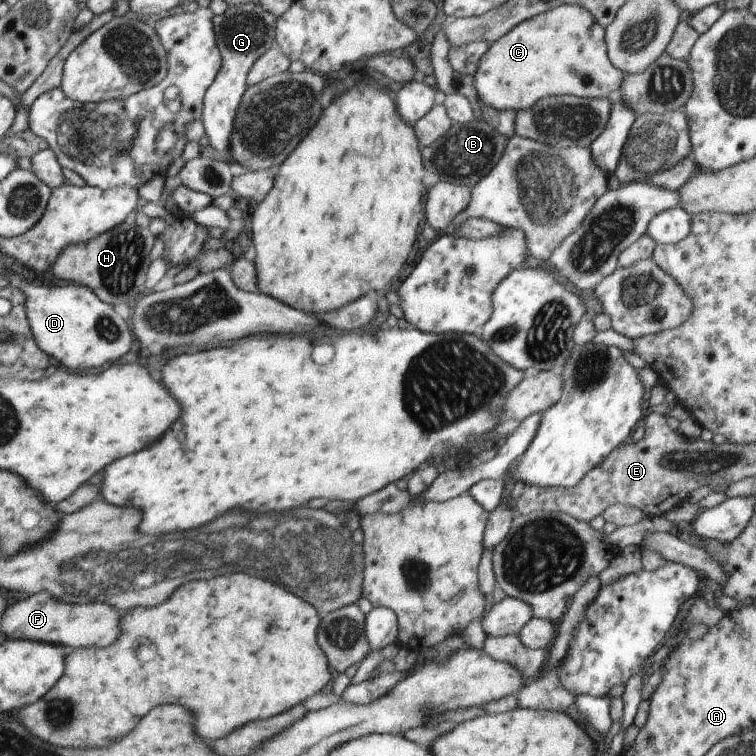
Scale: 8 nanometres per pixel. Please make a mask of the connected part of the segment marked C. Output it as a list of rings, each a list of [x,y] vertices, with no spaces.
[[[561,5],[534,16],[495,41],[480,58],[473,75],[478,99],[490,109],[514,112],[532,108],[547,97],[573,95],[616,98],[622,68],[609,62],[605,29],[581,5]]]

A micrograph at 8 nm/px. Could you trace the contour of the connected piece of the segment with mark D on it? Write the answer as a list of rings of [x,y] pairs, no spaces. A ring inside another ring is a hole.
[[[6,274],[9,286],[23,292],[26,296],[27,320],[31,326],[35,342],[46,354],[57,360],[61,368],[70,368],[72,372],[86,372],[86,370],[100,369],[106,362],[116,362],[120,356],[124,356],[132,346],[132,334],[110,303],[102,302],[102,299],[91,290],[80,284],[66,284],[66,286],[49,286],[30,283],[19,274]]]

